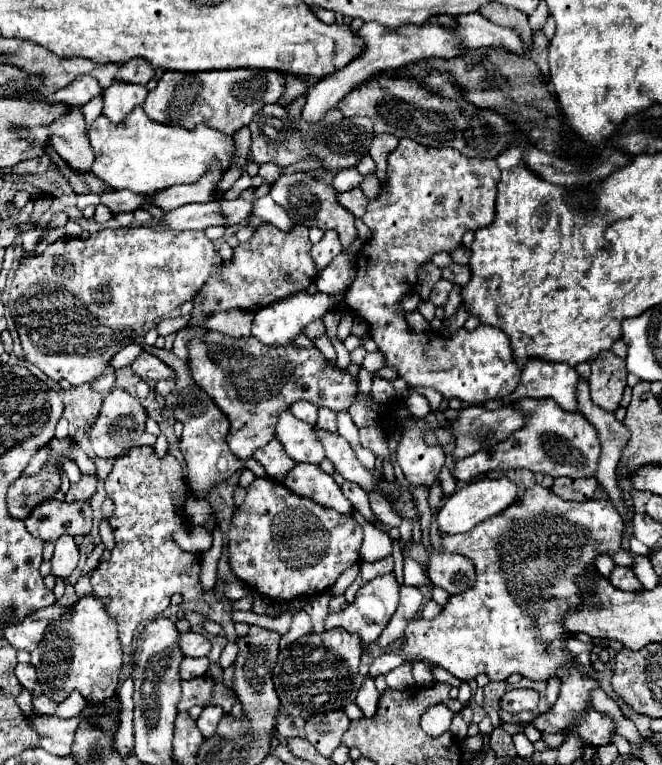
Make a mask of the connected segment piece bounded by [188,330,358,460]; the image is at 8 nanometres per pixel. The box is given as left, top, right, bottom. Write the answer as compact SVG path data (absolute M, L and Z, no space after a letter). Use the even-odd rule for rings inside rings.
M208 330L202 338L188 344L190 376L202 386L216 406L228 416L228 448L242 460L252 458L254 450L266 446L274 436L276 418L298 400L308 400L334 412L348 410L358 394L358 376L340 370L318 348L264 346L256 338L230 338Z

